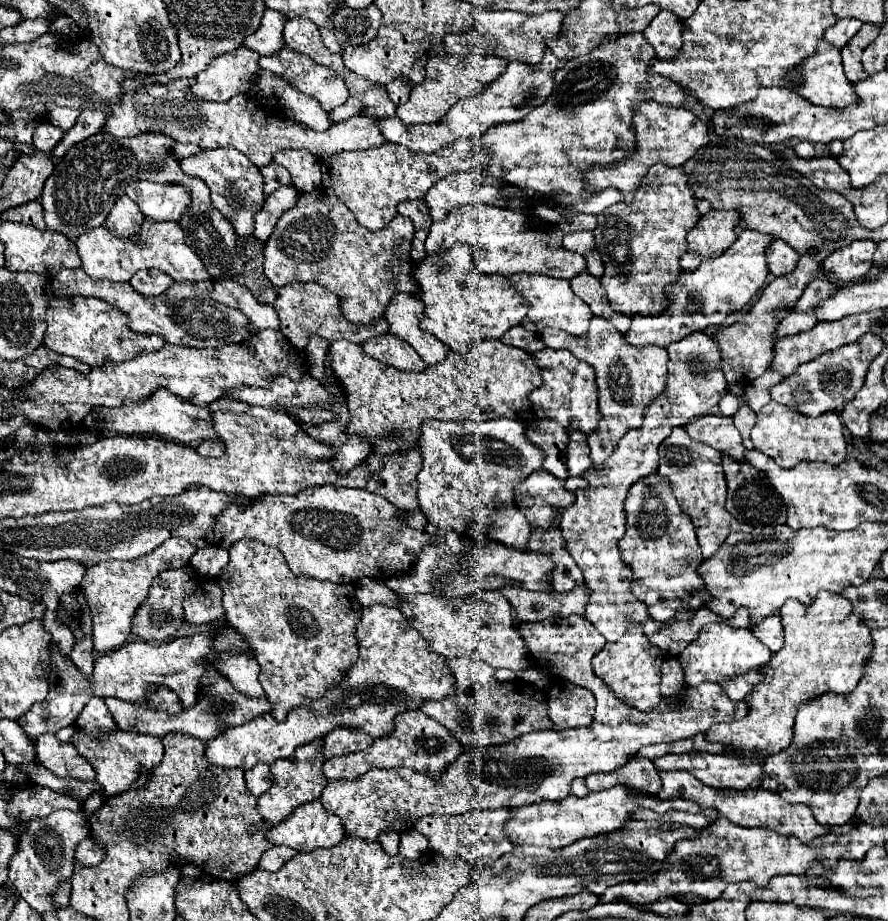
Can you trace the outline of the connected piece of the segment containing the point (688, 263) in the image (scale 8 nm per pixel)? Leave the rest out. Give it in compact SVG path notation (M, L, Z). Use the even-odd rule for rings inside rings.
M716 211L702 215L698 219L698 225L688 233L688 249L680 259L682 269L696 269L702 259L716 257L718 253L724 253L734 239L736 239L736 225L740 217L738 211Z

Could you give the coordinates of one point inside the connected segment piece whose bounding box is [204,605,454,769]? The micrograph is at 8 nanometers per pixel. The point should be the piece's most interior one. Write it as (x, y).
(395, 671)

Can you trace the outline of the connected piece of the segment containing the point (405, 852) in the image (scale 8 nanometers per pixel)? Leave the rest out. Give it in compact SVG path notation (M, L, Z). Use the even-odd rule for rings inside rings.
M416 829L404 831L400 835L400 855L402 857L414 859L414 857L420 857L426 851L428 851L428 839L422 833L418 833Z

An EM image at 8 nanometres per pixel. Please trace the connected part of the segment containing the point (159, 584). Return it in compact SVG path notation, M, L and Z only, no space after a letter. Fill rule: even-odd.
M192 567L162 571L150 585L150 593L148 593L146 601L136 609L136 615L132 619L132 633L150 643L164 643L164 641L174 639L178 635L180 627L184 625L182 601L184 601L184 597L194 593L196 585L198 585L198 575L194 573Z

